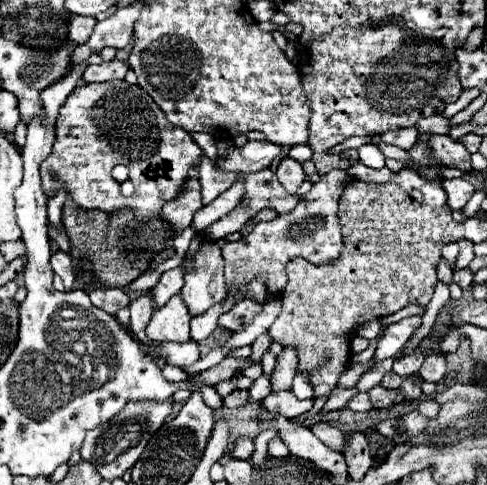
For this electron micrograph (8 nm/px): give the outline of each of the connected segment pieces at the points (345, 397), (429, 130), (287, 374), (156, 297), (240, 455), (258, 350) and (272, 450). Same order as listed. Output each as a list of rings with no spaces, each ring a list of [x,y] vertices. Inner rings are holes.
[[[337,386],[329,396],[328,401],[325,403],[321,412],[329,412],[347,407],[349,400],[354,396],[355,388],[340,389]]]
[[[437,114],[437,116],[421,120],[415,128],[417,128],[419,136],[421,134],[447,134],[449,132],[449,120],[445,120],[443,116]]]
[[[285,348],[277,356],[277,364],[271,374],[271,392],[291,390],[291,382],[295,374],[297,374],[297,354],[291,348]]]
[[[181,266],[165,272],[161,276],[161,280],[157,282],[157,286],[153,288],[153,308],[163,308],[171,296],[181,292],[183,284],[185,282],[183,282],[183,268]]]
[[[249,438],[237,440],[237,444],[235,444],[235,448],[233,448],[233,456],[235,456],[237,460],[249,460],[253,452],[255,452],[255,444],[253,444],[253,440],[249,440]]]
[[[269,334],[259,336],[259,338],[255,340],[255,344],[251,346],[253,352],[251,352],[251,356],[249,356],[247,360],[253,362],[253,364],[261,364],[261,358],[263,358],[263,354],[269,350],[269,346],[271,346],[271,336],[269,336]]]
[[[273,438],[269,442],[269,450],[267,450],[269,456],[277,456],[277,458],[283,458],[283,456],[289,456],[289,448],[285,448],[285,444],[279,440],[279,438]]]

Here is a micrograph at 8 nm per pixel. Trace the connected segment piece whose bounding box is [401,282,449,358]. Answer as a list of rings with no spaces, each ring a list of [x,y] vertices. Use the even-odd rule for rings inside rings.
[[[437,282],[435,294],[433,294],[433,298],[431,298],[431,302],[427,304],[427,310],[425,310],[425,314],[423,314],[423,324],[419,326],[419,330],[417,330],[417,332],[409,338],[409,342],[405,344],[405,350],[403,350],[401,358],[407,356],[407,354],[411,354],[411,352],[421,344],[421,340],[431,332],[439,310],[441,310],[447,302],[449,302],[449,286],[447,286],[445,282]]]

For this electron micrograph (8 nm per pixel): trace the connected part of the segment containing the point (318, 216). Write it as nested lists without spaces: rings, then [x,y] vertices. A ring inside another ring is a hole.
[[[345,170],[327,172],[309,190],[309,202],[299,202],[293,212],[279,214],[269,222],[257,222],[255,228],[241,240],[225,243],[221,249],[225,261],[225,282],[227,292],[237,288],[235,302],[249,298],[255,304],[265,304],[277,298],[287,286],[287,262],[295,256],[309,262],[331,262],[341,254],[343,236],[337,220],[337,202],[349,180],[351,176]]]

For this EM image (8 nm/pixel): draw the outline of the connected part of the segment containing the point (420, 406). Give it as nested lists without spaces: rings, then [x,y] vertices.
[[[429,398],[429,400],[417,402],[417,404],[415,404],[415,410],[423,412],[423,416],[427,416],[427,418],[433,418],[433,416],[435,416],[435,414],[441,410],[441,406]]]

